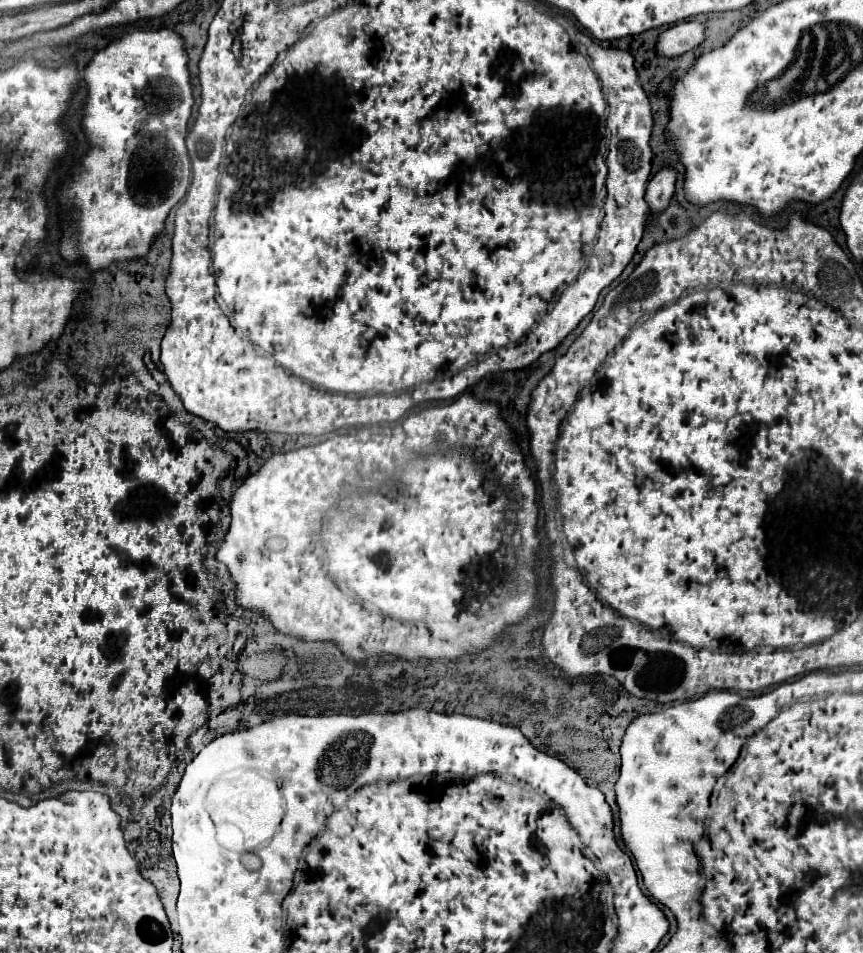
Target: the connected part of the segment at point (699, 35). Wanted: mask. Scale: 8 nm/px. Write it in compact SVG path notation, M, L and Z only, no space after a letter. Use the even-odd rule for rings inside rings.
M682 21L656 39L656 51L660 57L680 57L700 45L704 39L704 25L698 21Z

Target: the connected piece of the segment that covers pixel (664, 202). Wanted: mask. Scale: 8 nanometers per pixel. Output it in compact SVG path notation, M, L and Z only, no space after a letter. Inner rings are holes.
M668 167L658 171L656 177L648 183L644 199L650 207L650 213L658 215L670 205L670 199L674 195L674 183L676 183L676 171Z

